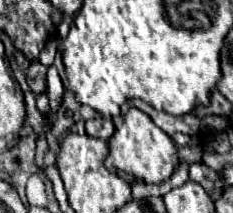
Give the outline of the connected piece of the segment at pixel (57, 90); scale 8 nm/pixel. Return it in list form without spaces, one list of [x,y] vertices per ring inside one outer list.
[[[55,65],[47,67],[47,95],[51,101],[51,113],[55,113],[61,105],[61,95],[63,95],[63,83],[59,79]]]

